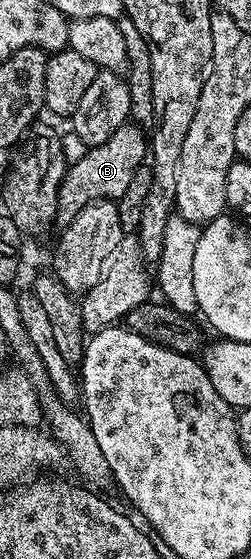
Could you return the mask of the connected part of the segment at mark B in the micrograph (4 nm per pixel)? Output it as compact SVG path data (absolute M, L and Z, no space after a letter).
M129 124L127 128L114 131L110 139L101 145L93 145L82 159L67 166L64 182L60 185L60 212L59 216L65 222L74 219L82 207L88 202L97 199L119 199L130 186L135 172L145 164L150 153L150 137L138 126Z

